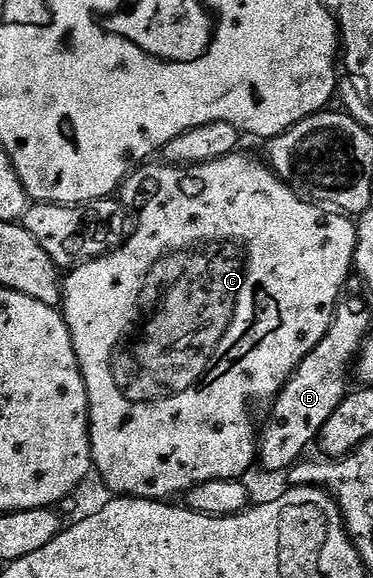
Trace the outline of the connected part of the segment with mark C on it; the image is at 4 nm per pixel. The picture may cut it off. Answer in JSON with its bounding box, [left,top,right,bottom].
[59,150,357,502]

